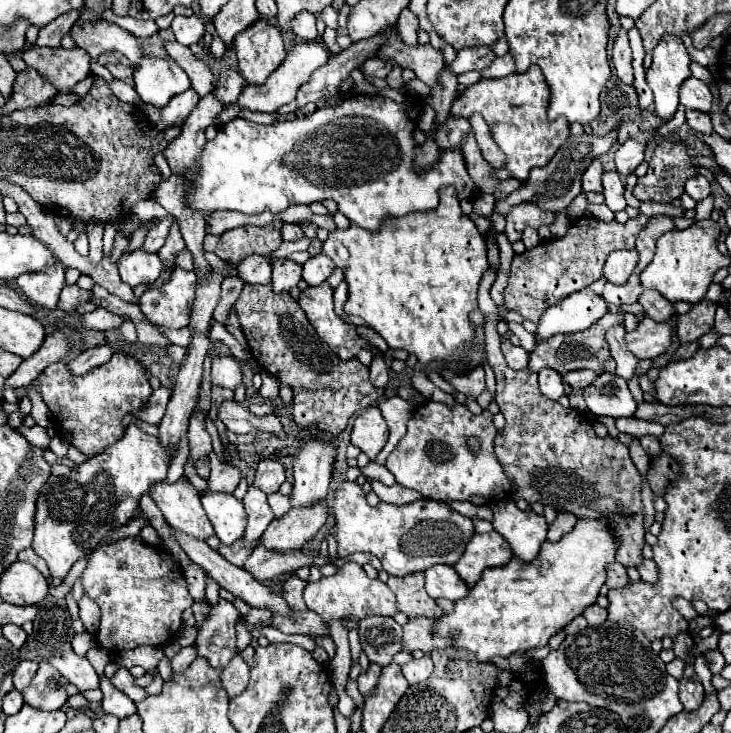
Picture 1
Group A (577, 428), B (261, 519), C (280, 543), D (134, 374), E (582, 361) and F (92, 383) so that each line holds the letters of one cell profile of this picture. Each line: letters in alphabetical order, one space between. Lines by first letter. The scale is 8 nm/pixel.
A
B
C
D F
E

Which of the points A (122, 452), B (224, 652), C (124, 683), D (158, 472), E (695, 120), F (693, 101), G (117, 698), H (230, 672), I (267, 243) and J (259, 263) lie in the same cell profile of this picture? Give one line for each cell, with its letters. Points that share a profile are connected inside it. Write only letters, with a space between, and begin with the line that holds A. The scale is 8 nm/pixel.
A D
B
C
E
F
G
H
I
J

